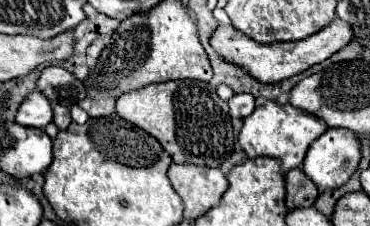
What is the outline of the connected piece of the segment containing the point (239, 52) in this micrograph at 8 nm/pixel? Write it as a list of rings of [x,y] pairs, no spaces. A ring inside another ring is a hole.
[[[335,18],[331,24],[327,24],[327,28],[323,28],[323,32],[315,32],[315,36],[309,36],[307,40],[297,40],[291,44],[259,44],[233,26],[217,26],[209,42],[225,62],[243,68],[247,74],[251,74],[259,82],[271,84],[271,82],[287,80],[295,74],[305,72],[313,64],[327,60],[329,56],[339,52],[343,46],[347,46],[351,38],[353,38],[351,24],[343,22],[341,18]]]

